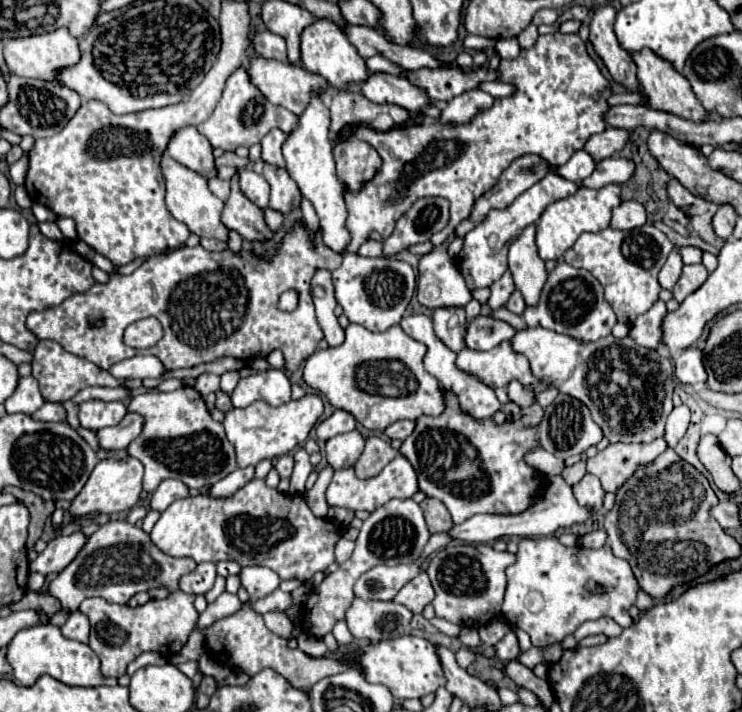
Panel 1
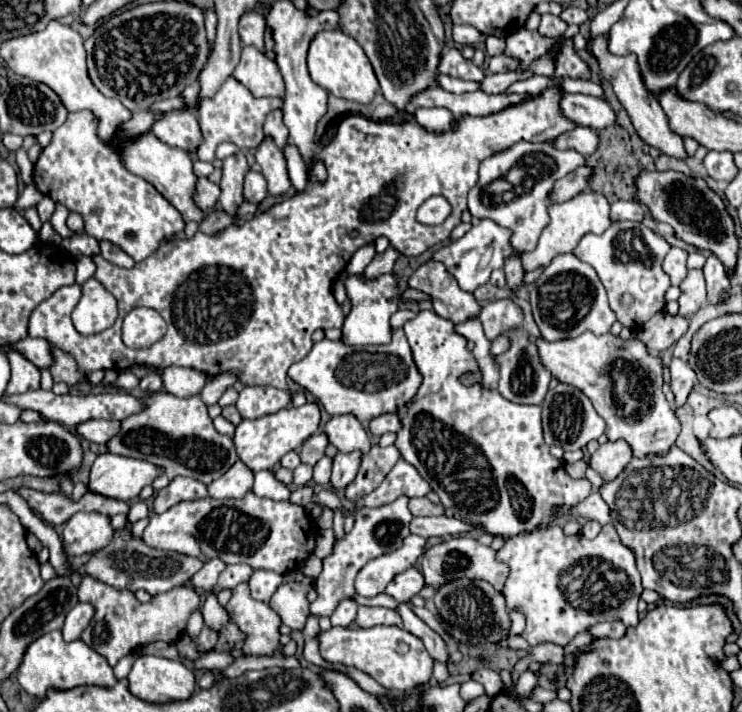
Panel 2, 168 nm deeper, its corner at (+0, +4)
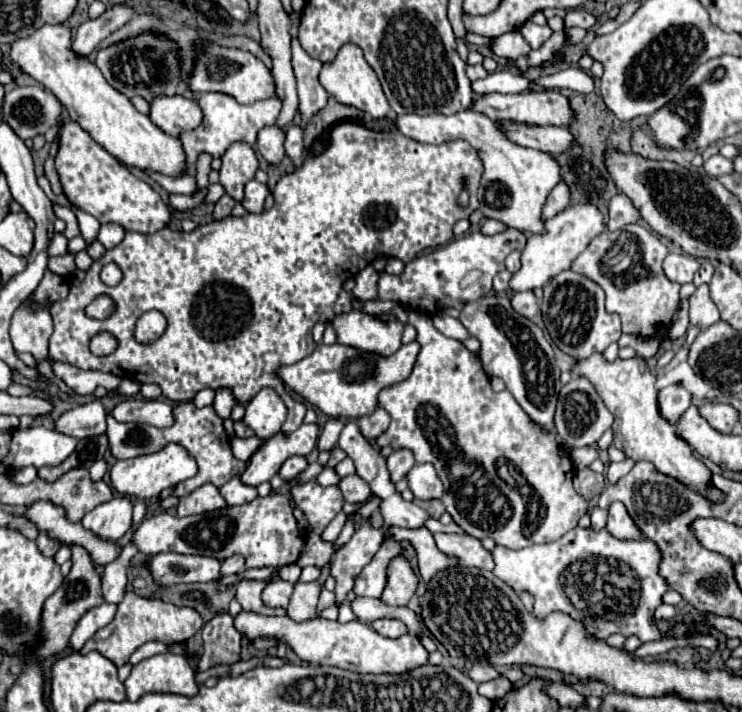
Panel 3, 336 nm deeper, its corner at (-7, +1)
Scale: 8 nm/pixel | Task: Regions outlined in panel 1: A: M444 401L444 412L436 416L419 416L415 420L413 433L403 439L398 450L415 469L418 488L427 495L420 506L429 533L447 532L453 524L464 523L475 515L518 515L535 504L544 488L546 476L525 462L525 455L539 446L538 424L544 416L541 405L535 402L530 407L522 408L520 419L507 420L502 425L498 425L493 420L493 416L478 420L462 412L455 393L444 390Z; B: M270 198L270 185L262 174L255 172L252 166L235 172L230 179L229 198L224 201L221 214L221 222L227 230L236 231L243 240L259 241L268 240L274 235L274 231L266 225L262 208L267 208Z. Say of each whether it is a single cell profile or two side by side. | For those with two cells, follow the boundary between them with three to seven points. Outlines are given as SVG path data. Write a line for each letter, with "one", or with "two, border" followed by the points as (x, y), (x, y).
A: two, border (427, 497), (437, 498), (447, 509), (454, 523)
B: two, border (238, 172), (240, 190), (261, 208)

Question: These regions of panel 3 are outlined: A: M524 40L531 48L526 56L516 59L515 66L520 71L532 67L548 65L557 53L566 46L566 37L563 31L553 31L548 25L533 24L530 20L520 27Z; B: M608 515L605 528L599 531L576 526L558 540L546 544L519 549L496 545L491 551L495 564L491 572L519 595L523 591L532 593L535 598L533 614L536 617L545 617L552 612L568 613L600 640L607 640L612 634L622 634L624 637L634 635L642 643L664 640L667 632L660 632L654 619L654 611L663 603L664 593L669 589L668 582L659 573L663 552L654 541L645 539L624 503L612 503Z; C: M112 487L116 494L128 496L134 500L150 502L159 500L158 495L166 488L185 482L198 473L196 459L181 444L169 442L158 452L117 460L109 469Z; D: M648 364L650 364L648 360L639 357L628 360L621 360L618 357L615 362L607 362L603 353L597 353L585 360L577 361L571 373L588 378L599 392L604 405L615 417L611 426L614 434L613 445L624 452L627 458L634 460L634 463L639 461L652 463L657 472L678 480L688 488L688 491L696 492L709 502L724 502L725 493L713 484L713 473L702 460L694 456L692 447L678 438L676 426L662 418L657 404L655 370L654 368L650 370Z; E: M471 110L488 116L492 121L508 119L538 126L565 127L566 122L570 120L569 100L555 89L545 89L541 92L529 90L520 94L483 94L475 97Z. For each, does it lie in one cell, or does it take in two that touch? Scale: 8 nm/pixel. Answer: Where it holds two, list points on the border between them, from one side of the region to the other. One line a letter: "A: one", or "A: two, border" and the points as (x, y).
A: two, border (553, 31), (548, 39), (531, 50)
B: two, border (605, 528), (618, 539), (644, 539)
C: one
D: one
E: one

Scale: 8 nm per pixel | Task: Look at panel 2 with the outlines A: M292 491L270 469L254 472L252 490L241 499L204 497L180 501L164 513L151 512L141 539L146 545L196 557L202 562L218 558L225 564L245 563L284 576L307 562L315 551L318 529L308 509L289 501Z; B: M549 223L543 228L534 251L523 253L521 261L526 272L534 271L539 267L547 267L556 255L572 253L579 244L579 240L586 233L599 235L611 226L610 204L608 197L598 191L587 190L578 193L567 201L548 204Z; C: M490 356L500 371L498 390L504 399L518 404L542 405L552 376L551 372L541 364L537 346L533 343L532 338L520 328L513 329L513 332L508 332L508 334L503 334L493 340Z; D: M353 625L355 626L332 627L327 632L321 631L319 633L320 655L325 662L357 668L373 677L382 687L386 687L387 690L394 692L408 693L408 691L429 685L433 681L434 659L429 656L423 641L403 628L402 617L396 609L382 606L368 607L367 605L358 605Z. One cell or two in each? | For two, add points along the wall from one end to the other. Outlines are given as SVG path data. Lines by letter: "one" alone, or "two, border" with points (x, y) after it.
A: two, border (251, 490), (261, 497), (268, 497), (273, 500), (288, 500)
B: one
C: two, border (508, 334), (507, 336), (510, 340), (508, 349), (494, 360)
D: two, border (354, 626), (369, 627), (387, 624), (402, 628)

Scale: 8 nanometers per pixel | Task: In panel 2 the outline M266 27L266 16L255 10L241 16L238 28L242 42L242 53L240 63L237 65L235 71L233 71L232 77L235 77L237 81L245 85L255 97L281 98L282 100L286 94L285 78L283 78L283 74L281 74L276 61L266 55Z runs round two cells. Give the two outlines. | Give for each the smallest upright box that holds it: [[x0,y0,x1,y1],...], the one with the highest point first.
[[238,10,266,53],[232,46,285,98]]

